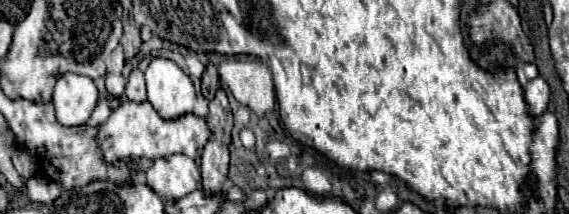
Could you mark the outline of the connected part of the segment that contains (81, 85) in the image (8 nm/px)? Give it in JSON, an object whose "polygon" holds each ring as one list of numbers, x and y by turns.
{"polygon":[[66,72,56,80,52,100,56,106,58,122,64,126,78,126,88,122,98,102,98,90,92,78]]}

